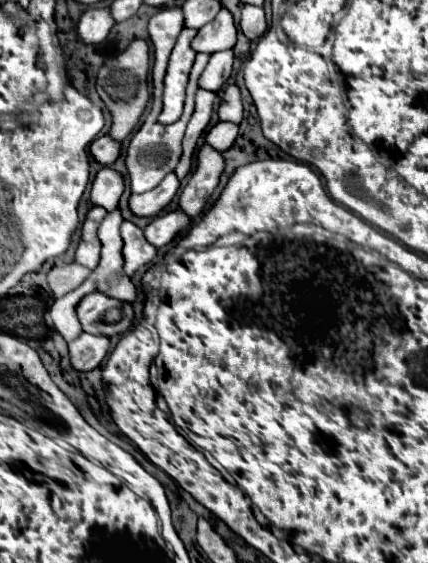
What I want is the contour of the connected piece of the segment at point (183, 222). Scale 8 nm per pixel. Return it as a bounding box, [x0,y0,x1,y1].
[145,211,191,247]

